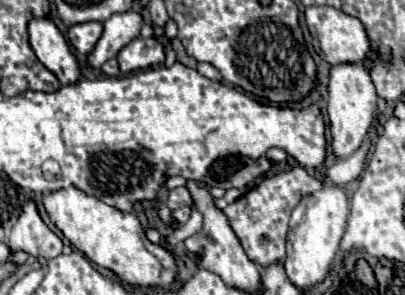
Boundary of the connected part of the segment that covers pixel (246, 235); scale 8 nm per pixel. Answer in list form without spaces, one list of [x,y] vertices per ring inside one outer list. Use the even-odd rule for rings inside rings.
[[[295,166],[283,174],[265,178],[257,188],[249,190],[245,196],[229,204],[223,212],[229,218],[231,228],[235,230],[245,254],[261,266],[279,262],[285,258],[285,234],[291,218],[291,210],[297,206],[301,196],[311,194],[315,186],[323,186],[317,178],[309,176],[303,166]]]

